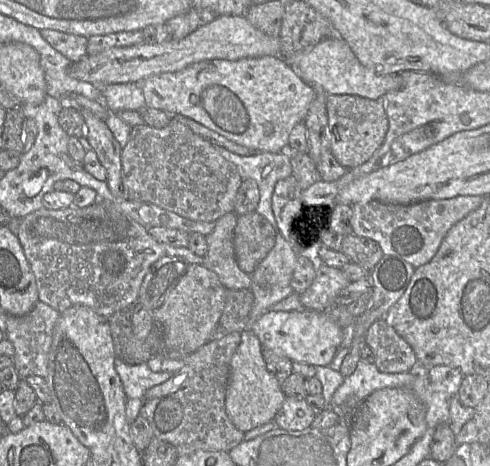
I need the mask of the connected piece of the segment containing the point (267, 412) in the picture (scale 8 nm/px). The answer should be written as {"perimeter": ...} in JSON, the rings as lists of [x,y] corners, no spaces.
{"perimeter":[[[250,329],[241,332],[240,336],[241,342],[231,358],[225,406],[234,426],[246,433],[273,421],[286,396],[282,385],[266,368],[258,337]]]}

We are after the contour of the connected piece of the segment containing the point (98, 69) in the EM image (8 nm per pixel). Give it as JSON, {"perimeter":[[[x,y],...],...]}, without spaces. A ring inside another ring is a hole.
{"perimeter":[[[223,15],[203,25],[181,40],[170,39],[163,43],[148,43],[130,47],[113,47],[98,54],[87,54],[78,62],[72,62],[69,75],[95,86],[107,84],[141,84],[148,77],[177,72],[187,66],[205,60],[223,59],[236,61],[263,56],[281,57],[278,37],[270,37],[255,28],[245,16]]]}

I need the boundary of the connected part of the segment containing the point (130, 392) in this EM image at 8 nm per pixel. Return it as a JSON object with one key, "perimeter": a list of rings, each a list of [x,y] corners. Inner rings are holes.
{"perimeter":[[[118,357],[115,358],[114,365],[128,399],[143,399],[148,389],[164,383],[174,375],[166,371],[153,372],[148,367],[147,362],[129,365]]]}

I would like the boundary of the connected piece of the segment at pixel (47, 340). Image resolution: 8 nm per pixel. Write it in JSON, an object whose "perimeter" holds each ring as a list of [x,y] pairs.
{"perimeter":[[[38,301],[34,308],[26,315],[8,315],[6,321],[6,336],[15,349],[13,366],[20,378],[40,376],[46,378],[48,373],[48,354],[52,344],[55,325],[60,313],[42,301]]]}

